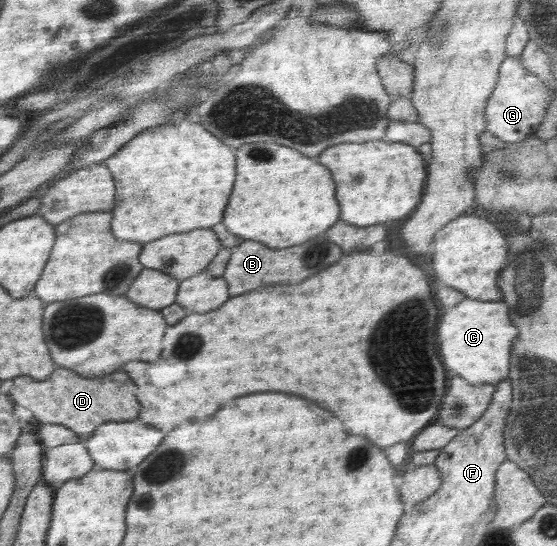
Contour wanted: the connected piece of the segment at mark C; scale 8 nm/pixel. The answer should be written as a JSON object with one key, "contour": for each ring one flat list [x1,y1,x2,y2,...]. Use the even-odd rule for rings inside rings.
{"contour":[[464,299,448,309,438,325,440,355,446,369,458,373,472,385,497,384,506,380,510,369,512,341,518,329,508,319,509,305,502,300,486,301]]}

